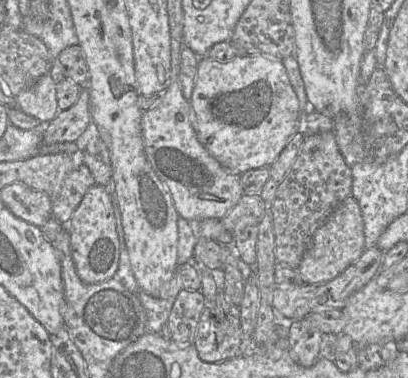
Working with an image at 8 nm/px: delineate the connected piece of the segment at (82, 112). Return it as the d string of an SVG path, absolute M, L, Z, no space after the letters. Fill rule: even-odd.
M87 84L82 85L77 102L58 114L43 126L43 144L75 142L91 122L90 93Z

